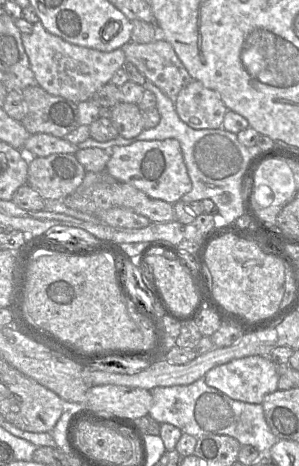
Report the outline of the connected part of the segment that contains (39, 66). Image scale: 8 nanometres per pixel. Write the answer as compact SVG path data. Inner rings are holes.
M40 20L33 24L30 34L21 33L36 84L53 96L61 96L74 103L90 100L92 95L111 81L114 73L126 61L122 48L110 52L82 47L64 41L48 32Z

